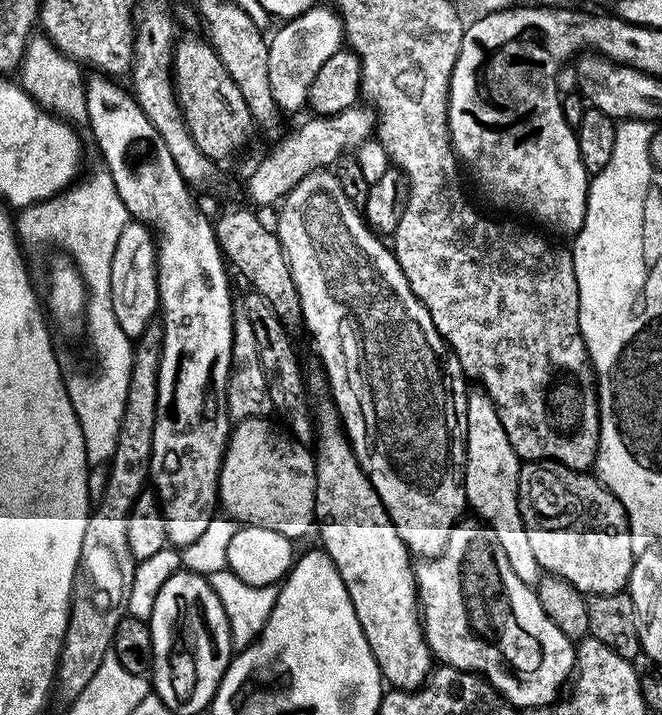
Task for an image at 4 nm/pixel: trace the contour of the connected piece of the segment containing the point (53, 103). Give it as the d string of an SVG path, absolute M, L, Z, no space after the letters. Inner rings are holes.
M36 34L28 41L24 48L24 59L20 61L18 69L18 83L31 96L32 101L44 111L60 117L65 122L87 121L86 110L86 76L81 65L66 54L62 54L53 46L48 37Z

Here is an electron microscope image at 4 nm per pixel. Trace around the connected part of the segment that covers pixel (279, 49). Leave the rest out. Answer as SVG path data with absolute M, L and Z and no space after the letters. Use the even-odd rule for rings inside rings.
M313 6L293 20L285 20L268 40L270 86L274 90L277 109L281 113L296 112L308 103L310 84L322 70L322 65L345 47L344 21L331 6Z

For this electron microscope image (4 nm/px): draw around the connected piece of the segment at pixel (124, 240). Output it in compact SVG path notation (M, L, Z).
M129 222L126 230L122 230L122 235L118 237L118 247L114 250L114 266L110 266L110 294L114 298L114 315L118 317L118 326L122 326L122 331L133 338L142 335L158 316L160 287L156 281L157 255L158 244L152 229L147 224Z

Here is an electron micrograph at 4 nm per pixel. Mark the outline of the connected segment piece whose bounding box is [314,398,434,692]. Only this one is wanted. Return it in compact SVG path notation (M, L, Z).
M330 398L315 401L314 404L314 432L318 439L315 441L314 455L316 457L316 519L315 527L320 528L319 547L334 562L338 574L342 574L342 582L346 586L346 594L350 594L350 602L354 602L354 614L358 614L358 626L362 626L362 634L366 634L366 642L370 642L370 650L380 667L380 675L393 689L405 692L415 692L416 689L424 687L425 680L428 679L434 668L434 657L432 651L428 649L428 644L424 641L424 626L422 623L422 609L420 607L420 595L416 593L416 569L414 567L414 557L409 552L407 546L402 542L394 522L388 517L388 511L382 506L380 495L374 490L370 478L362 470L358 458L354 454L352 444L348 441L344 431L344 423L340 421L340 411L336 409L336 404Z

